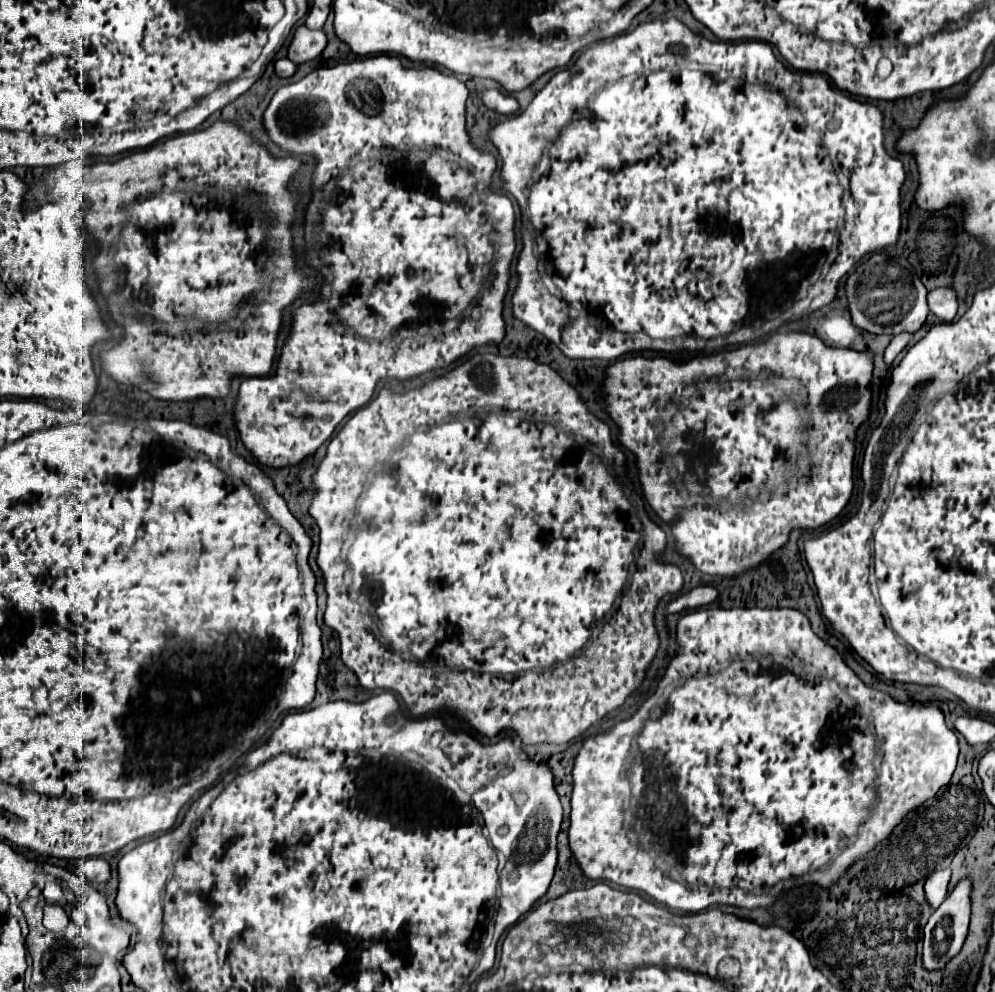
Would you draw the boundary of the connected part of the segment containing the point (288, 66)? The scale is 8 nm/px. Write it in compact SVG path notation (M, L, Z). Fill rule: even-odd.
M285 57L285 59L279 59L279 61L275 63L275 73L277 73L279 77L291 77L291 75L295 73L295 69L297 69L297 65L295 65L293 61L289 61L287 57Z

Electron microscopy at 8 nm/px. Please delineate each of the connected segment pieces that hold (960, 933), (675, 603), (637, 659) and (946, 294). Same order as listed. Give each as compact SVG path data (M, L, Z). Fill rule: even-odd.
M961 881L955 891L941 903L941 907L929 917L923 933L923 969L927 971L937 971L947 967L947 963L961 951L961 945L967 937L967 927L969 927L969 915L971 915L971 899L969 899L971 885L969 881Z
M695 587L689 593L683 593L679 597L675 597L673 601L669 601L669 605L665 607L667 613L681 613L681 611L689 611L689 609L697 609L701 605L709 605L719 597L717 589L713 587Z
M477 353L463 365L455 367L453 371L449 371L443 377L437 377L417 389L391 391L389 387L385 387L377 399L373 399L363 409L359 409L347 421L341 431L330 440L327 455L321 461L321 465L313 477L317 495L313 499L309 513L321 529L321 545L319 545L317 565L323 571L325 589L329 595L325 623L331 625L333 629L337 629L339 639L341 639L341 659L349 669L355 671L355 675L359 677L359 683L365 689L395 691L403 699L411 717L421 717L421 715L439 711L441 707L449 707L459 717L469 721L469 725L475 731L479 731L483 737L495 737L499 731L509 727L509 729L517 731L517 735L521 737L521 741L525 745L567 743L567 741L583 735L583 731L589 725L603 719L605 713L623 705L623 701L643 681L645 669L651 665L651 661L657 653L657 647L659 647L659 637L657 637L657 631L653 625L655 607L663 595L677 593L683 587L683 577L677 567L659 563L657 553L651 553L649 547L643 547L637 557L637 571L633 573L633 581L625 589L627 577L629 577L629 567L633 563L633 549L637 547L637 543L641 539L641 533L633 531L633 527L629 525L629 515L631 515L633 507L627 501L627 497L623 495L623 491L619 489L619 483L611 477L611 473L603 465L601 457L597 457L595 453L591 453L585 447L579 447L577 441L573 439L573 437L605 437L605 429L609 429L609 427L603 421L599 421L593 413L587 411L587 407L579 399L579 393L569 383L565 383L563 378L551 367L535 363L531 359L501 357L501 355L491 355L491 353ZM481 409L509 409L509 413L505 413L505 411L481 413ZM527 411L545 413L545 417L551 417L551 425L545 425L541 421L545 417L535 417L535 415L529 415ZM435 417L455 417L455 419L459 417L459 419L429 427L425 433L415 433L419 425L425 425L425 423L433 425L431 419L435 419ZM367 485L371 485L371 505L365 503L365 507L361 507L361 511L359 511L359 505L363 505L361 499L363 499ZM351 577L353 577L353 587L355 587L357 595L365 583L369 583L367 589L373 589L373 593L367 599L361 597L357 601L357 597L353 595L353 589L351 589ZM371 601L375 603L373 615L377 619L379 633L371 629L371 623L367 625L369 619L365 619L365 615L361 613L361 607L359 607L359 603L371 605Z
M939 287L939 289L933 289L929 295L927 295L927 301L929 301L929 309L933 315L937 315L939 319L943 321L953 321L953 317L957 315L957 293L953 293L951 287Z

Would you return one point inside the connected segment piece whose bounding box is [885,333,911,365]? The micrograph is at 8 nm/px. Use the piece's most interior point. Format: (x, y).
(900, 341)

